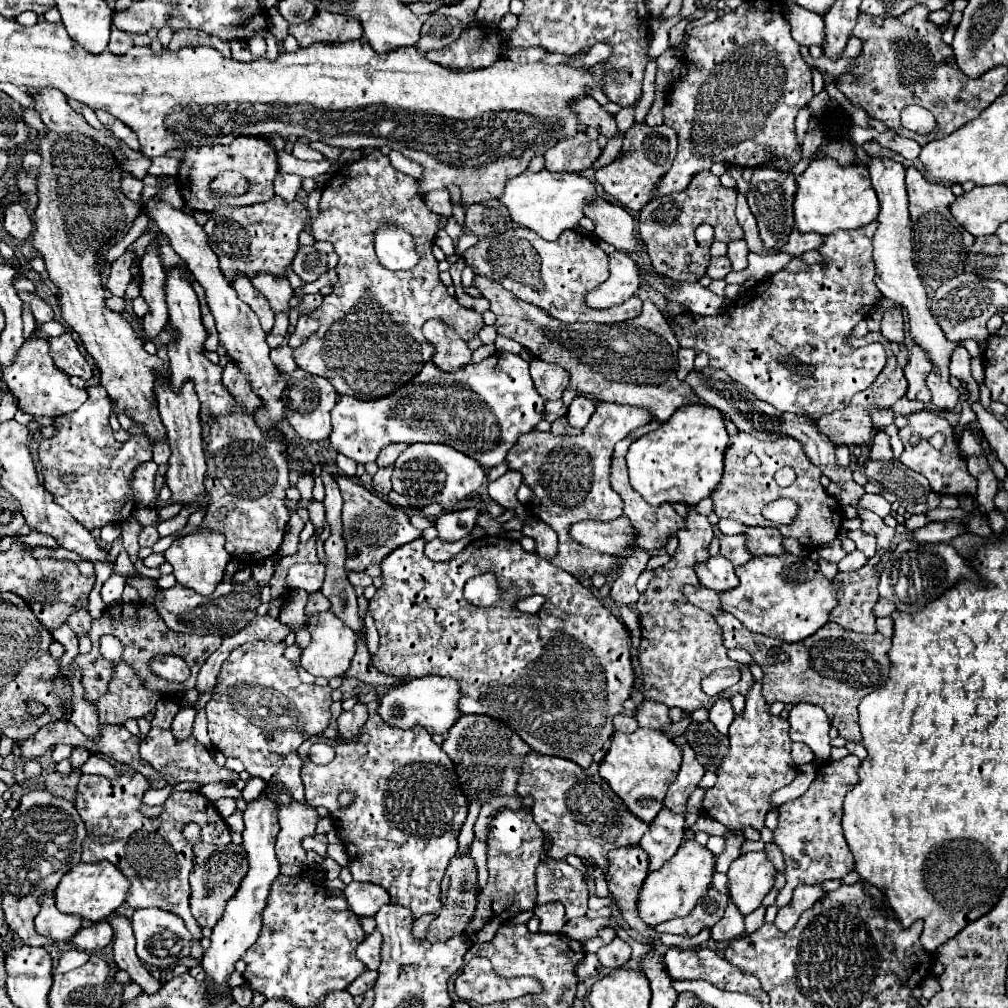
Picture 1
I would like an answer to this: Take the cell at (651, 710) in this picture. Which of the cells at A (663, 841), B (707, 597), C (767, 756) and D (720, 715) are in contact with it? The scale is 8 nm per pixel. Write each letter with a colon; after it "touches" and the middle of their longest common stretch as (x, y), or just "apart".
A: apart
B: apart
C: apart
D: apart

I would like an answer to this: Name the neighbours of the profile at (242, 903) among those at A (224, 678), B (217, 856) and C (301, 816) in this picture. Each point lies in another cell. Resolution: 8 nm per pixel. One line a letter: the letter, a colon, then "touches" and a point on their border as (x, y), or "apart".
A: touches (278, 784)
B: touches (237, 888)
C: touches (276, 836)

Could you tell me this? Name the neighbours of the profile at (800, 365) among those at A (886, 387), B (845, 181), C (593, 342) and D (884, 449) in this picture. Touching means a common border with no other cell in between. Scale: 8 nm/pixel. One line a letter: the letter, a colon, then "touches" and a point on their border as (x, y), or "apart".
A: touches (867, 386)
B: touches (850, 230)
C: touches (673, 332)
D: apart

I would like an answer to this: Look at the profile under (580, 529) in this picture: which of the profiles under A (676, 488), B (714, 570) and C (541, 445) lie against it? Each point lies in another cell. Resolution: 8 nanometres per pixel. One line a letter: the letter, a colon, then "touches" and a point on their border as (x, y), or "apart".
A: apart
B: apart
C: touches (587, 546)

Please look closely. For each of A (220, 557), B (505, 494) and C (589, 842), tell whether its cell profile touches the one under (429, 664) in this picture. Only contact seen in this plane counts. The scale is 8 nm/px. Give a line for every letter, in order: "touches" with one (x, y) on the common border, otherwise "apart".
A: apart
B: apart
C: touches (562, 757)

